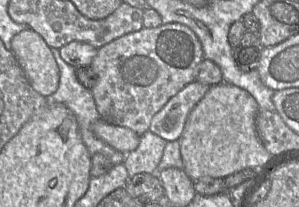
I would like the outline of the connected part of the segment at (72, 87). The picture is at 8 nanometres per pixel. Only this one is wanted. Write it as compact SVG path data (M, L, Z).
M51 48L51 52L59 69L59 85L57 90L48 97L49 100L53 103L64 104L74 114L82 141L91 156L101 153L113 165L123 163L124 153L115 150L97 138L91 130L91 125L100 119L91 90L79 82L76 76L76 67L61 58L59 49Z

